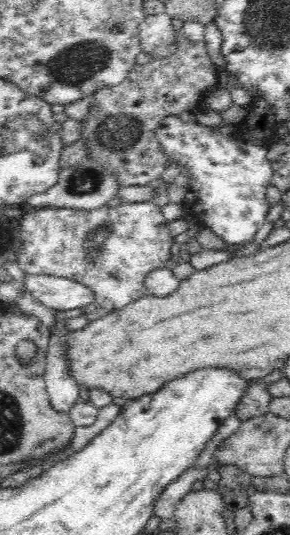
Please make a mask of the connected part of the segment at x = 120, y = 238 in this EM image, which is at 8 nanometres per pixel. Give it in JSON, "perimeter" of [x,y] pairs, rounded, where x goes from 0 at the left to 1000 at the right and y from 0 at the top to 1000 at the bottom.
{"perimeter":[[[524,376],[431,378],[400,387],[366,383],[317,393],[114,389],[66,413],[69,471],[59,492],[90,512],[217,518],[297,533],[324,544],[328,568],[348,587],[414,581],[507,550],[503,514],[528,503],[566,501],[593,479],[586,462],[603,445],[579,430],[579,415],[559,389]]]}

